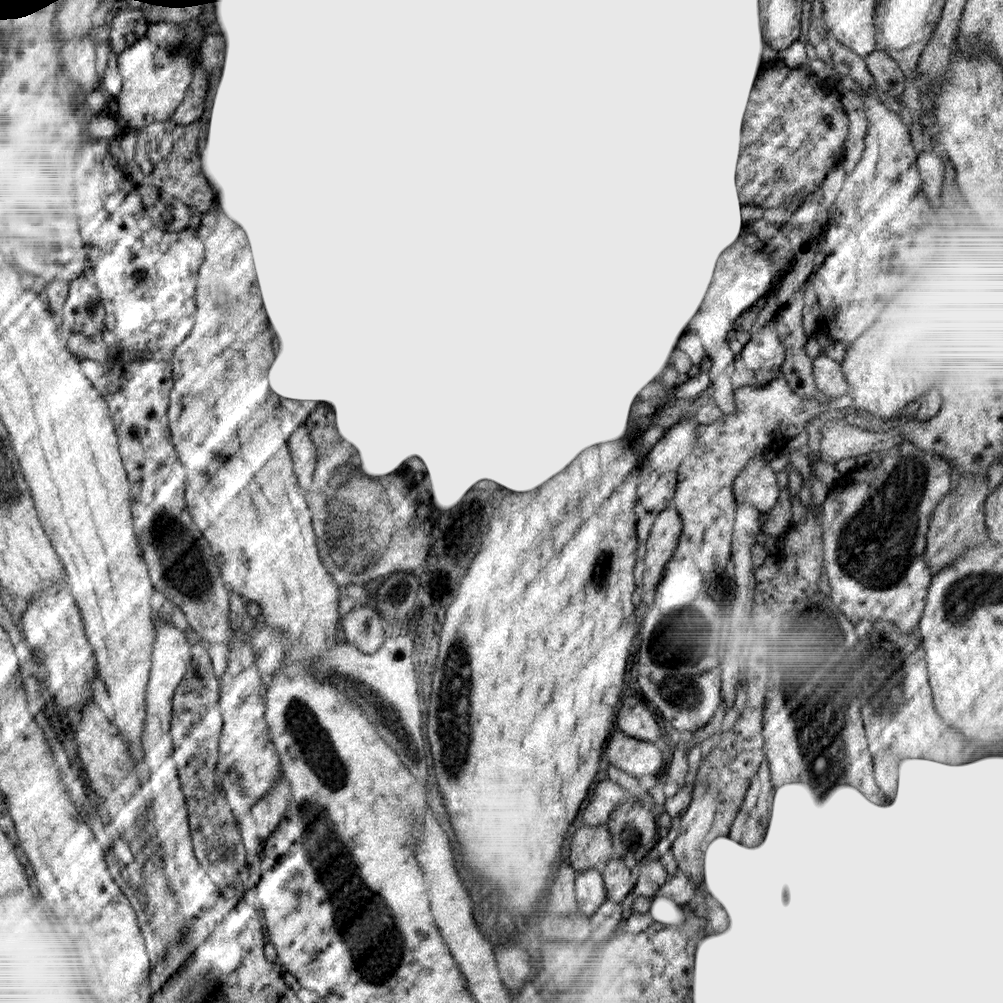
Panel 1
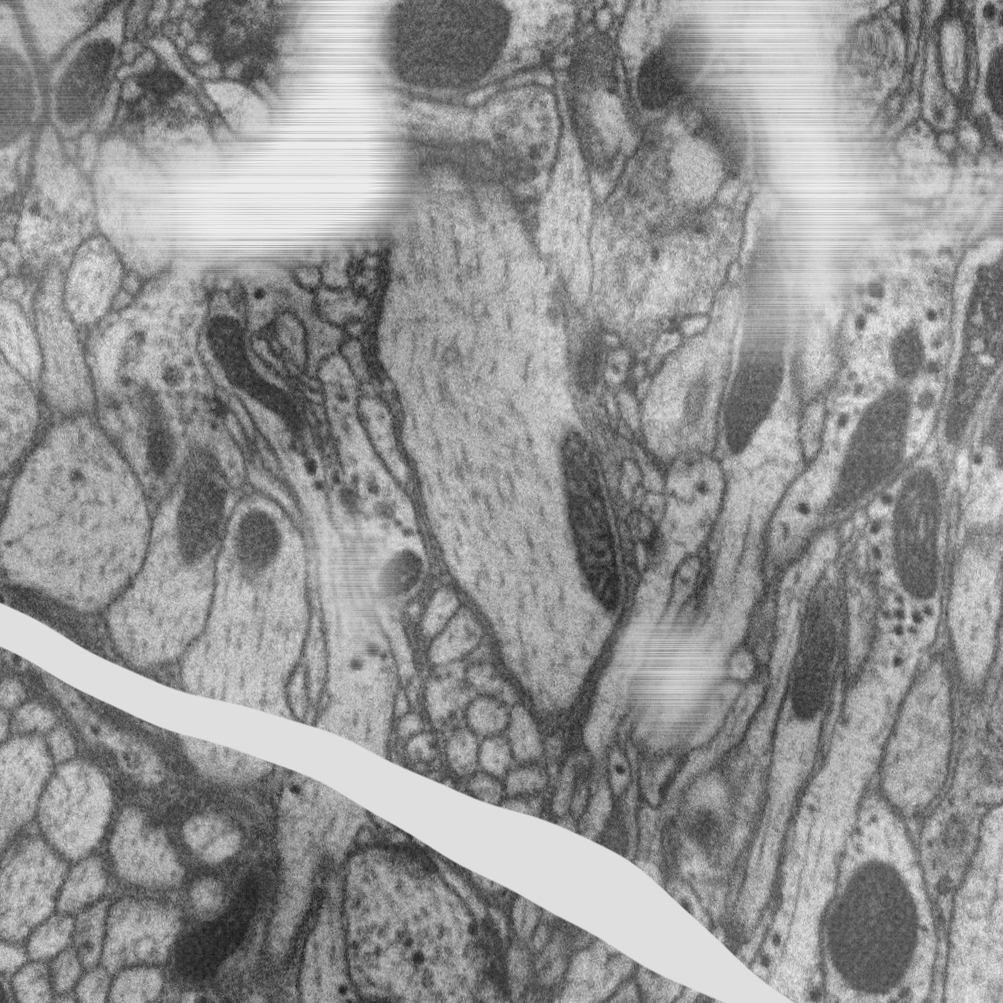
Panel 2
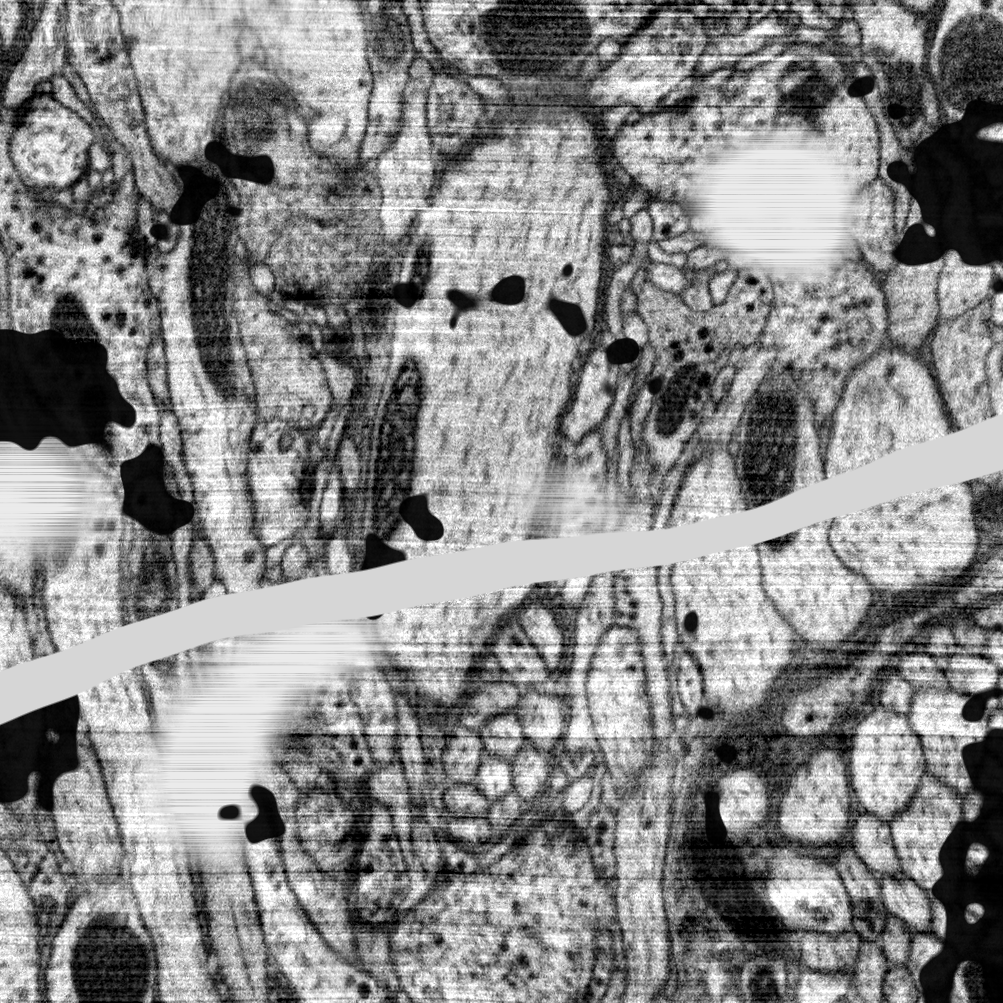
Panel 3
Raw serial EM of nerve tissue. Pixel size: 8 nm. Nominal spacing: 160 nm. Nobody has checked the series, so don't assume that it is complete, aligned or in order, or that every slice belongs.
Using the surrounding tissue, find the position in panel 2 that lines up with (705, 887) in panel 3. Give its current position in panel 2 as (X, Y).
(268, 896)

